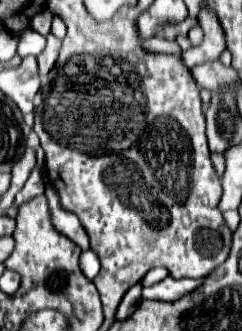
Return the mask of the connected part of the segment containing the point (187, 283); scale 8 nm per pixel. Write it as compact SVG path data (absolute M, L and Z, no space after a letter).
M167 276L165 280L153 284L153 286L147 286L143 288L143 298L151 298L151 300L179 300L181 296L185 296L187 292L193 292L197 290L199 286L203 284L203 278L199 280L193 280L193 278L171 278Z

